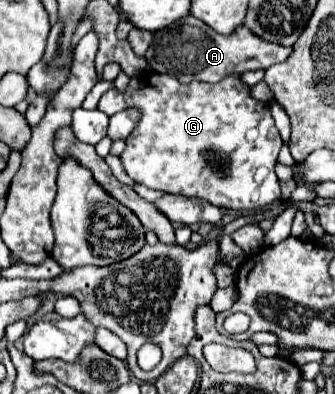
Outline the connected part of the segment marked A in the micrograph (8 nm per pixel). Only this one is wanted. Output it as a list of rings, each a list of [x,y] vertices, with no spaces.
[[[185,17],[185,21],[181,19],[169,25],[167,29],[153,33],[145,59],[155,73],[169,73],[177,77],[181,83],[189,83],[189,81],[217,83],[231,73],[269,69],[271,65],[285,61],[289,55],[291,55],[291,47],[281,47],[269,41],[261,41],[259,37],[253,37],[253,33],[249,33],[249,29],[245,29],[243,25],[241,29],[237,27],[229,35],[221,35],[209,29],[209,25],[205,23]]]

